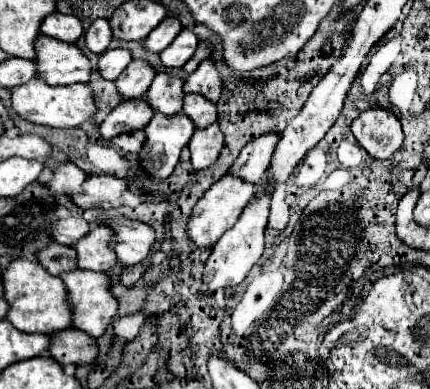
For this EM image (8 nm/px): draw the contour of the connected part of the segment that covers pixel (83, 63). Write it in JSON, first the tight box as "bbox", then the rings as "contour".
{"bbox":[37,35,91,85],"contour":[[[39,35],[37,43],[37,73],[49,85],[89,83],[91,61],[75,43],[63,43],[47,35]]]}

